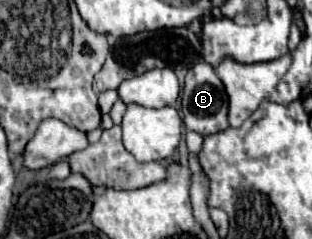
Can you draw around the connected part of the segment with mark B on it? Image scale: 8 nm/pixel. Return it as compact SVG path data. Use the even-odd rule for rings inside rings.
M199 62L187 72L183 96L181 96L181 112L183 112L183 122L185 122L187 130L199 132L201 136L217 134L217 132L229 128L225 88L223 88L223 82L219 80L219 76L215 74L215 70L207 62Z

